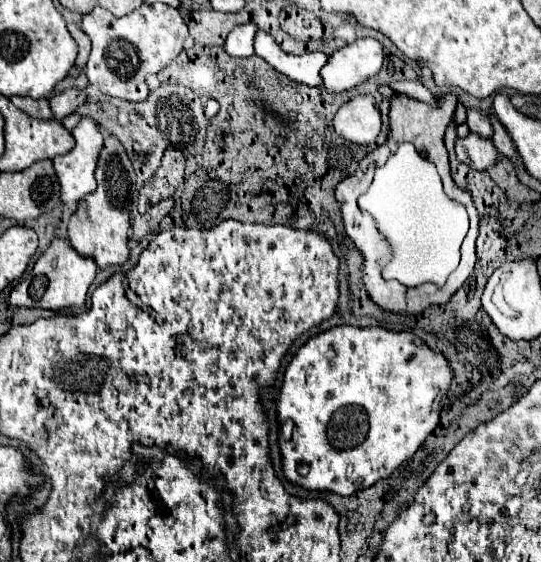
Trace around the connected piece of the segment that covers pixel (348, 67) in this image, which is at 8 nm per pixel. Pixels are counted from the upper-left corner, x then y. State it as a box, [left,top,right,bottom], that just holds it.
[320,39,384,93]

